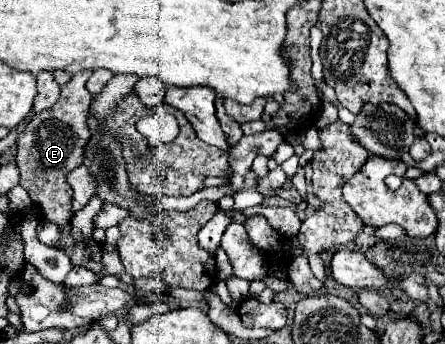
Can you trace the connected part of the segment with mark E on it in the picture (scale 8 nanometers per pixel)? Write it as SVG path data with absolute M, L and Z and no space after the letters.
M82 70L76 76L72 76L64 86L58 102L48 108L46 112L34 114L22 138L18 140L18 154L16 164L20 168L20 186L28 190L34 204L38 204L44 210L44 216L52 222L56 222L62 228L62 246L66 254L72 258L72 264L86 266L92 272L100 272L100 256L102 256L102 244L88 240L84 244L74 244L70 238L70 202L72 202L72 188L66 182L68 172L82 166L82 152L86 142L90 140L92 132L88 128L88 108L92 102L92 94L86 88L86 82L90 78L92 70Z

